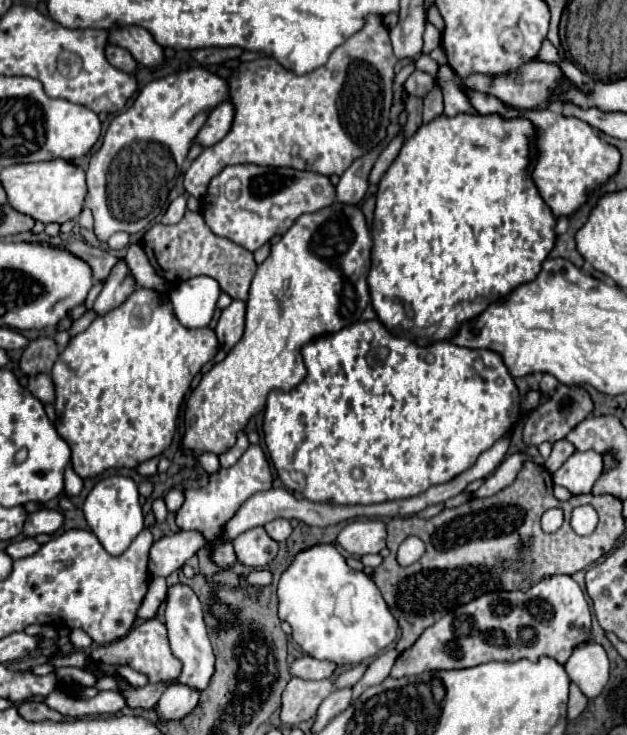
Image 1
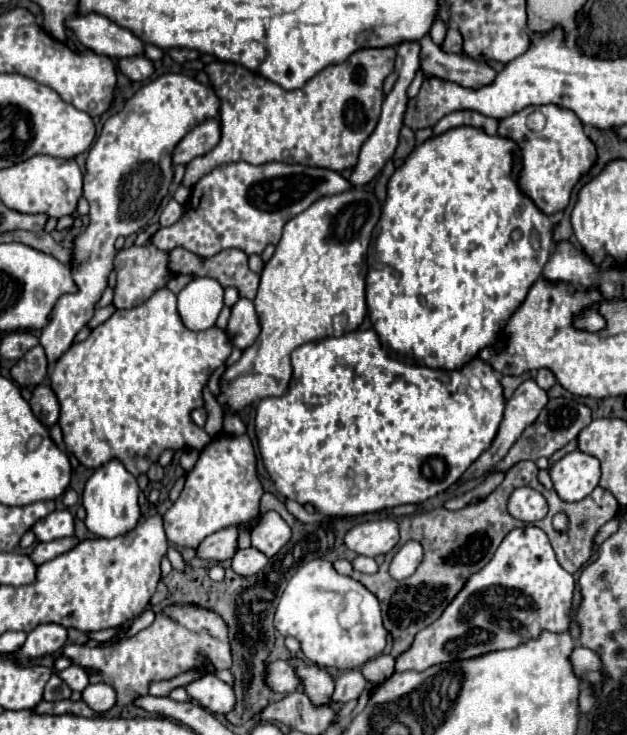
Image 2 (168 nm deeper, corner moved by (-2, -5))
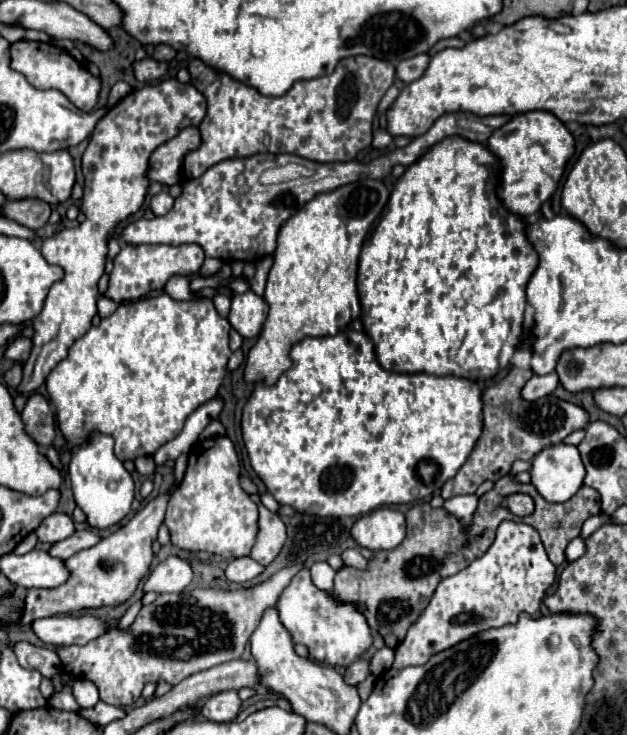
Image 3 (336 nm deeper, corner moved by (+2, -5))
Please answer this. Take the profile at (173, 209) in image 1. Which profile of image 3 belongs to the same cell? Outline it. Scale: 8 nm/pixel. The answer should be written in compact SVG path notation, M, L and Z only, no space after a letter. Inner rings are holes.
M168 190L152 196L152 202L150 202L150 208L156 216L164 216L166 212L170 212L170 208L174 206L174 198L168 194Z

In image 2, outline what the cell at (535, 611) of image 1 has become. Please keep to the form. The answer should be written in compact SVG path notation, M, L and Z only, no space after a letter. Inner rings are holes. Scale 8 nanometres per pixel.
M538 526L514 528L494 558L464 582L442 616L418 632L414 644L396 658L396 672L426 670L434 664L514 648L542 630L568 632L572 594L574 578L558 564L548 536Z

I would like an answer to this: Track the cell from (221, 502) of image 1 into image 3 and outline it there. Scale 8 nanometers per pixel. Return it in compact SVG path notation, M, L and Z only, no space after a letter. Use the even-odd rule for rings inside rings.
M212 436L208 440L196 442L188 454L188 470L178 486L176 492L170 496L170 504L166 508L166 518L164 518L166 528L170 530L172 544L190 550L190 552L210 552L218 554L224 558L238 558L238 556L248 556L256 532L258 532L258 506L252 502L252 498L240 488L240 460L236 454L236 448L228 436Z

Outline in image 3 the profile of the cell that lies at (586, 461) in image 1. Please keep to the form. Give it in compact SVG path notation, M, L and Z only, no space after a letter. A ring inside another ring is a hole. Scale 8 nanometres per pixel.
M558 444L532 460L532 484L548 502L566 502L582 488L586 468L576 446Z

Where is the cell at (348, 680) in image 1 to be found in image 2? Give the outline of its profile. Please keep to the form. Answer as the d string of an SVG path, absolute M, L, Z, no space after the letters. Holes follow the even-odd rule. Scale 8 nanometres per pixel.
M380 654L362 666L362 674L374 684L382 684L394 674L394 658L390 654Z

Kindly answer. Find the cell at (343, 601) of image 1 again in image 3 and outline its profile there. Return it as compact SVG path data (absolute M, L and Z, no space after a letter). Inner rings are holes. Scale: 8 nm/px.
M300 570L294 580L282 590L276 606L282 626L290 632L292 640L304 644L312 660L326 666L348 666L358 660L372 646L372 630L366 624L366 616L358 610L358 604L342 604L334 600L330 592L318 590L312 582L310 570Z

